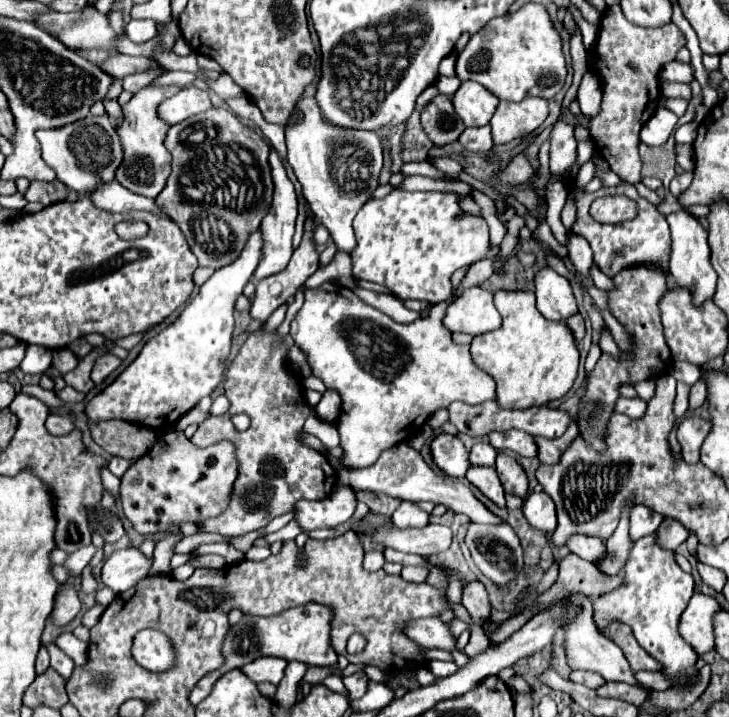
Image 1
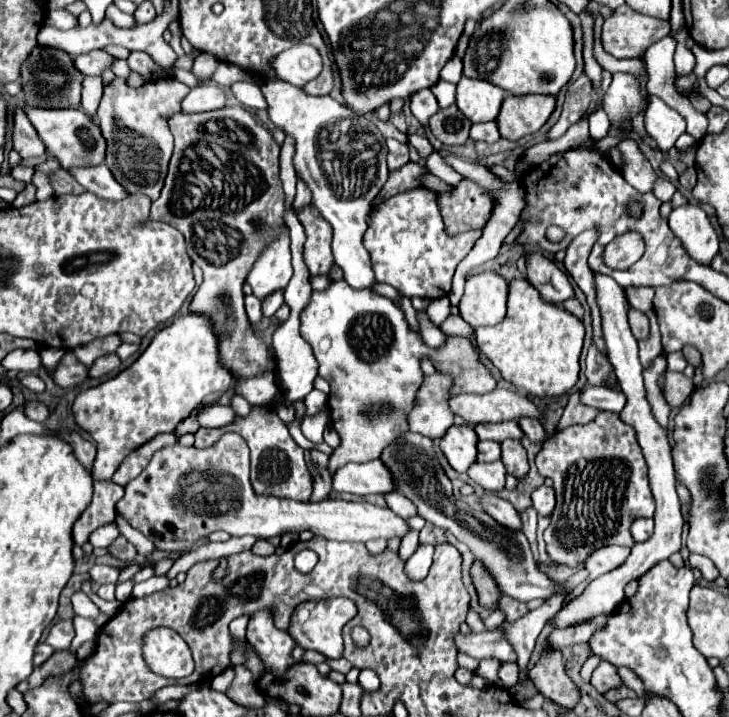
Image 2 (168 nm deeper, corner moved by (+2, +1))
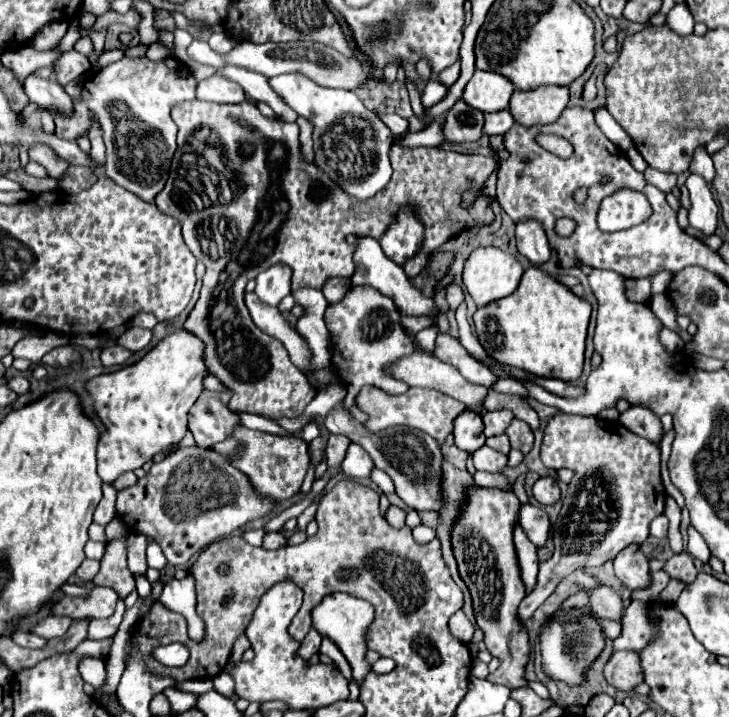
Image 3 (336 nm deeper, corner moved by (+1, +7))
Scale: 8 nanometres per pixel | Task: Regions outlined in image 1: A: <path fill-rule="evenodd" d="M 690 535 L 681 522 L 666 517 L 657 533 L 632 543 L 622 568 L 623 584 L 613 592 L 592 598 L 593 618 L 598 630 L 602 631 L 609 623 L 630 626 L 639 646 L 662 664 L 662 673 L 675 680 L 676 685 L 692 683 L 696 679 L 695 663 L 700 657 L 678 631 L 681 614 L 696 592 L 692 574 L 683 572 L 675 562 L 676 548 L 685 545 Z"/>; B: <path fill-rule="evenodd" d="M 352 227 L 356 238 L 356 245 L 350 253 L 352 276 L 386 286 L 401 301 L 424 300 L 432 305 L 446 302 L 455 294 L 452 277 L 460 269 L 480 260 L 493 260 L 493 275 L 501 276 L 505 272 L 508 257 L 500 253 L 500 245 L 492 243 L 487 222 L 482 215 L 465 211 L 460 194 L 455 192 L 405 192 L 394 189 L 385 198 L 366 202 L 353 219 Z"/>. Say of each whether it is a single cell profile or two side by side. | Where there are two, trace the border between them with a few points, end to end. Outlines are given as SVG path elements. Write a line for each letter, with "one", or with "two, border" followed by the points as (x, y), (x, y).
A: two, border (656, 533), (657, 540), (664, 547), (674, 551)
B: one

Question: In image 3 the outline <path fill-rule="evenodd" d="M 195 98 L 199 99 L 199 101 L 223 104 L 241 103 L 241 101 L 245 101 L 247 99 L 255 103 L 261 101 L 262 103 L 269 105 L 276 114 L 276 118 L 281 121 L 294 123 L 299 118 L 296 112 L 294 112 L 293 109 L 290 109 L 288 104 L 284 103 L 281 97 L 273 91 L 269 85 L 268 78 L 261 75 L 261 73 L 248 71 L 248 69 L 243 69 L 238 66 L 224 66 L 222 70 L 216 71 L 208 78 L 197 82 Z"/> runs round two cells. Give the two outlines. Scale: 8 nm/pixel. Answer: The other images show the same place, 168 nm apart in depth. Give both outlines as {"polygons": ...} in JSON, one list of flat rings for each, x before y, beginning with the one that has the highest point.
{"polygons":[[[224,66,220,72,222,76,228,77,229,80,240,85,249,100,255,103,261,101,269,105,276,114,276,118,288,123,294,123,298,120,299,116,296,112,290,109,288,104,284,103,281,97,273,91,268,78,261,75,261,73,248,71,248,69,238,66]],[[220,71,197,82,195,98,199,101,223,104,241,103,248,99,240,85,222,76]]]}

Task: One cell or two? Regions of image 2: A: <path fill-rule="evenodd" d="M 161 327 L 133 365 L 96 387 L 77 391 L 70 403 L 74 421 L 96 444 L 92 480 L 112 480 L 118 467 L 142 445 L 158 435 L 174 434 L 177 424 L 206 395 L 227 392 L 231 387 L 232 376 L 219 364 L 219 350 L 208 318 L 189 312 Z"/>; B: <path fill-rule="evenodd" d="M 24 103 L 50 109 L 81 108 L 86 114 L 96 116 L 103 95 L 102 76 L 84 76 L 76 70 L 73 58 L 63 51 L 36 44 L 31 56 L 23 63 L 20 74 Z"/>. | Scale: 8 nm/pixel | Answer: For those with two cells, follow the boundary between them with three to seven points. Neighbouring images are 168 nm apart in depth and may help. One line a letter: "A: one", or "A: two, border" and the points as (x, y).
A: one
B: two, border (84, 76), (80, 89), (80, 107)

